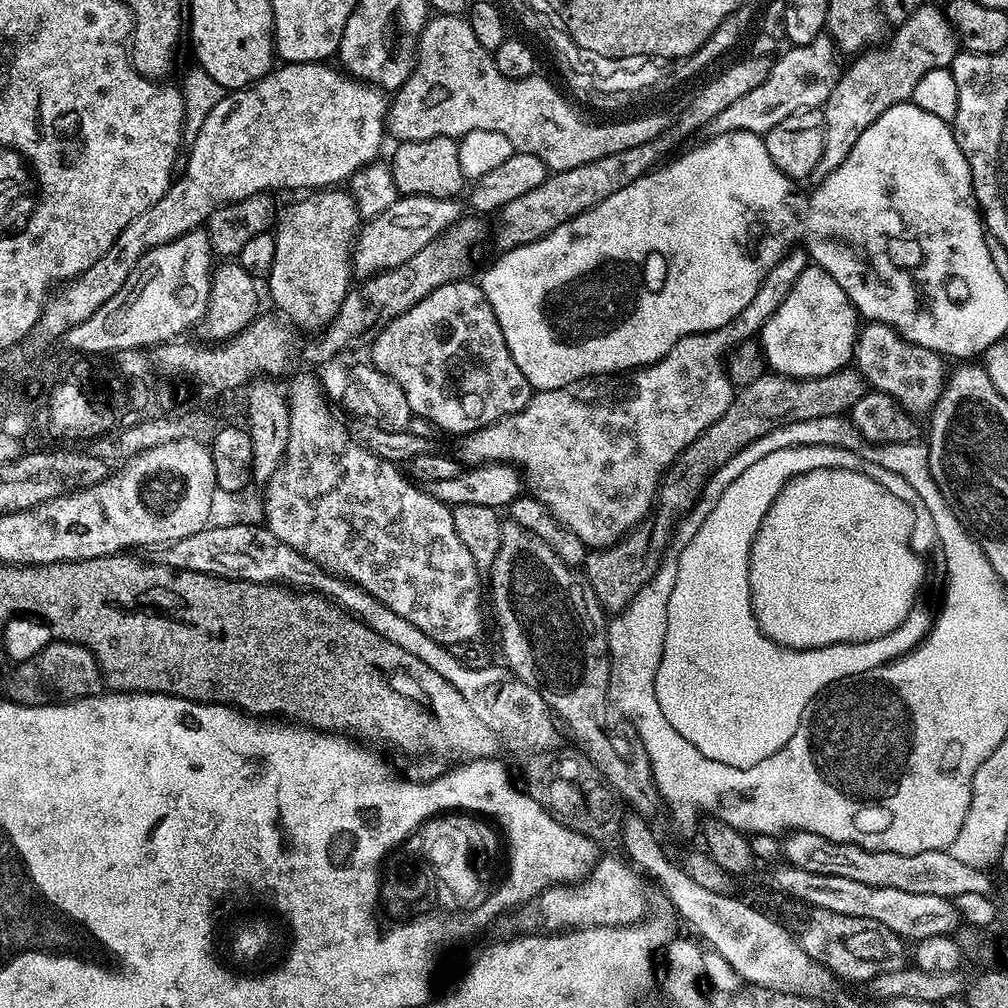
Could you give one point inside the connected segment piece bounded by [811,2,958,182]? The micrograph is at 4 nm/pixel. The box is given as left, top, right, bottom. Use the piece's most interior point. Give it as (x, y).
(926, 40)

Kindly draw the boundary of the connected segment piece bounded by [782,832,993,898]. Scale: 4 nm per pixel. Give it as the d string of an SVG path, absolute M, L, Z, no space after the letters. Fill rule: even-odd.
M793 832L782 840L782 856L793 868L810 870L810 874L838 874L838 878L854 878L854 882L866 882L866 886L890 886L894 890L906 890L906 894L934 894L954 898L958 894L989 895L993 890L987 871L975 868L947 850L926 850L922 854L890 854L866 850L857 844L834 842L822 838L822 834Z

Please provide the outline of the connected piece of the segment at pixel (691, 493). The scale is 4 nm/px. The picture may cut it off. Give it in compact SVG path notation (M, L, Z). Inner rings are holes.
M855 367L839 368L834 374L811 376L800 380L796 376L765 374L756 381L741 387L733 395L730 406L714 426L710 426L678 457L664 474L660 482L658 503L654 508L656 525L648 532L648 540L640 536L637 540L625 539L619 544L603 550L589 551L582 565L586 583L605 609L621 610L636 596L659 567L662 553L668 547L678 521L698 502L700 491L711 476L734 454L747 444L770 434L776 428L793 420L830 418L851 413L852 407L866 391L866 381Z

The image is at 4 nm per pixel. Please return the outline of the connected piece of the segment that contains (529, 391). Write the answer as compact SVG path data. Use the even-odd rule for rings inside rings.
M468 278L438 286L405 312L391 317L371 340L370 364L402 388L413 416L421 416L444 432L477 432L504 416L522 410L534 394L532 385L522 370L518 370L518 362L514 362L506 346L506 338L502 338L498 318L494 318L494 310L484 291L479 283Z

